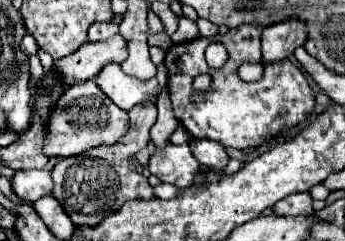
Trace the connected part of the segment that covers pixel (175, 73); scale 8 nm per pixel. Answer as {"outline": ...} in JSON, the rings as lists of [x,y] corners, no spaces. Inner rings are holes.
{"outline":[[[241,24],[239,28],[229,30],[225,36],[217,34],[211,38],[197,36],[195,40],[173,44],[165,56],[165,66],[169,70],[169,92],[175,116],[185,126],[185,130],[193,138],[209,138],[213,142],[223,144],[225,148],[257,148],[261,144],[267,144],[275,136],[279,136],[283,130],[289,130],[303,120],[309,118],[309,114],[315,108],[315,94],[303,76],[303,72],[289,60],[277,60],[271,64],[265,64],[265,74],[259,82],[241,82],[237,76],[237,68],[241,62],[261,62],[261,32],[263,26],[259,24]],[[211,42],[223,42],[229,60],[221,70],[207,68],[205,62],[205,48]],[[199,74],[211,74],[211,90],[205,94],[193,92],[193,78]]]}

